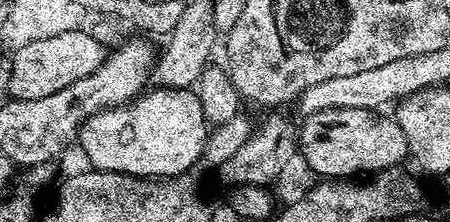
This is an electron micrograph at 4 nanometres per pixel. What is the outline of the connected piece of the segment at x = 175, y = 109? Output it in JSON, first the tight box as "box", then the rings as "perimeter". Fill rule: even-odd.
{"box":[77,87,209,178],"perimeter":[[[151,87],[139,93],[128,104],[100,109],[78,127],[77,143],[89,157],[91,169],[105,172],[123,172],[149,178],[175,177],[192,170],[207,142],[209,124],[202,113],[198,92],[190,88],[169,89]]]}

